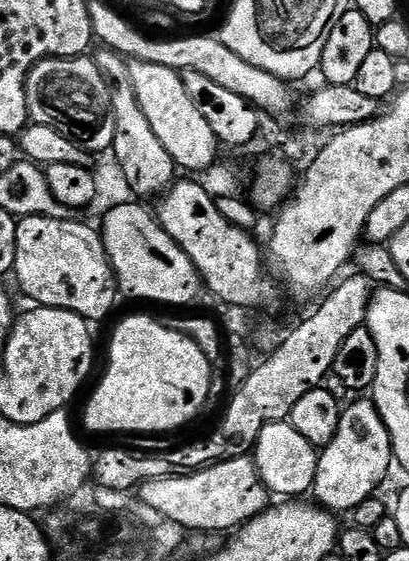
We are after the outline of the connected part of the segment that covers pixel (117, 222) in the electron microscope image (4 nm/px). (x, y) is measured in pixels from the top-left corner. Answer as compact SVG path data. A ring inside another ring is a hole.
M117 205L99 225L101 242L109 256L113 274L122 294L130 293L141 301L158 301L161 307L189 307L197 292L202 292L203 282L191 259L167 235L160 221L141 205Z

